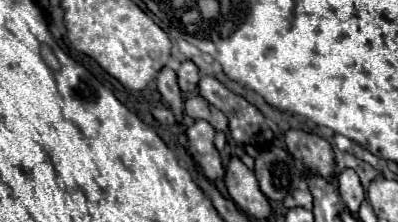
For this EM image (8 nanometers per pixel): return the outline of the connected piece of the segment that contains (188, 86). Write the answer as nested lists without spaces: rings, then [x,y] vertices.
[[[183,61],[181,69],[177,71],[177,79],[181,91],[195,91],[199,83],[199,67],[193,61]]]

